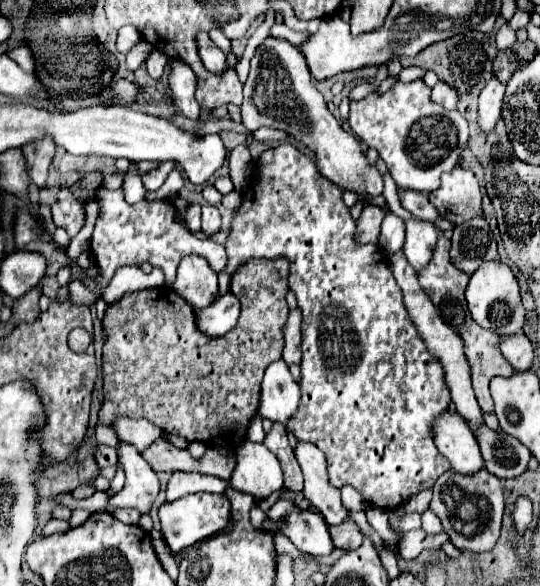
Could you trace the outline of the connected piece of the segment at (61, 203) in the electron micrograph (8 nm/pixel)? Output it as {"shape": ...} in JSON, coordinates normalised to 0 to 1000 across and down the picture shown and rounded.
{"shape":[[[115,317],[96,348],[96,372],[104,386],[119,389],[126,403],[137,406],[159,379],[159,345],[133,331],[130,317]]]}

